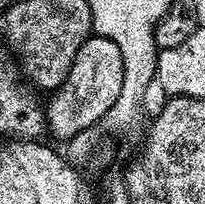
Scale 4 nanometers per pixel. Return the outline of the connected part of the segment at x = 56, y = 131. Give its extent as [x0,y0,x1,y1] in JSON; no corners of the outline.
[45,34,123,141]

